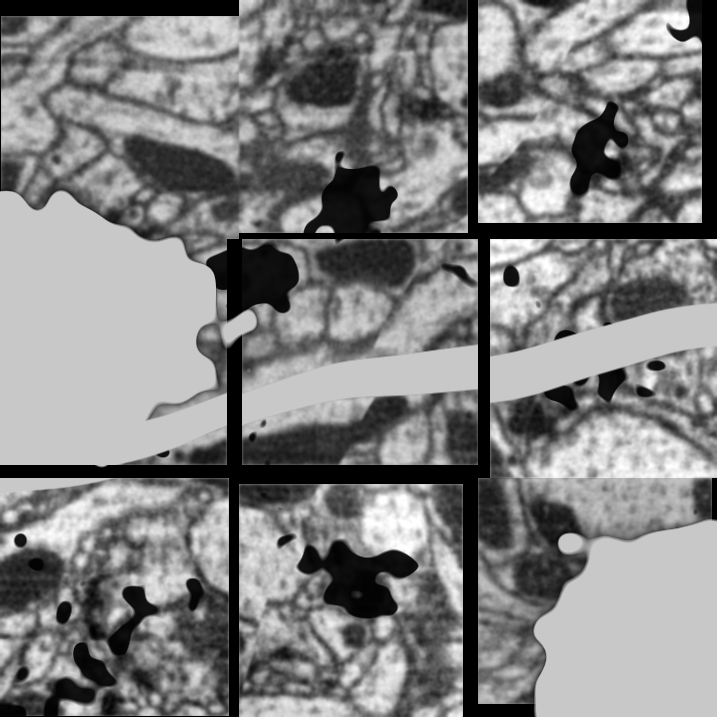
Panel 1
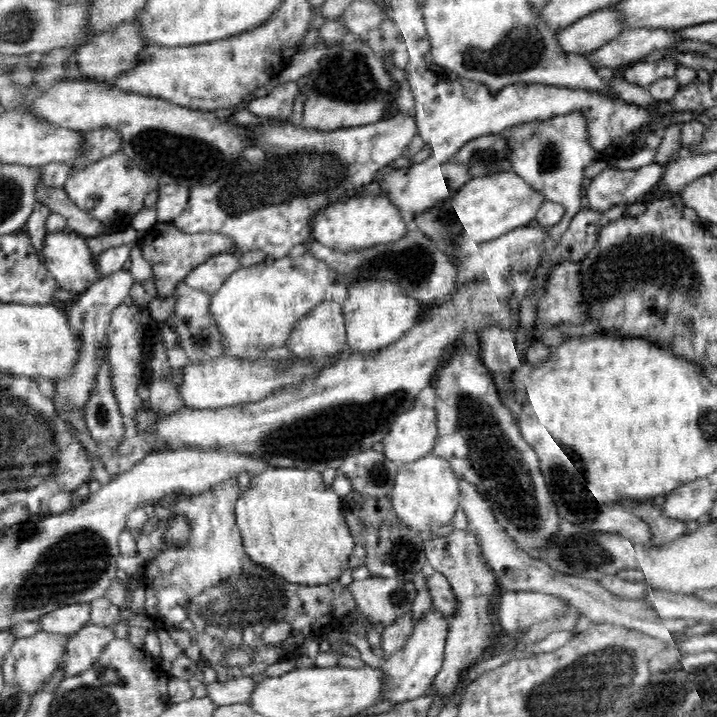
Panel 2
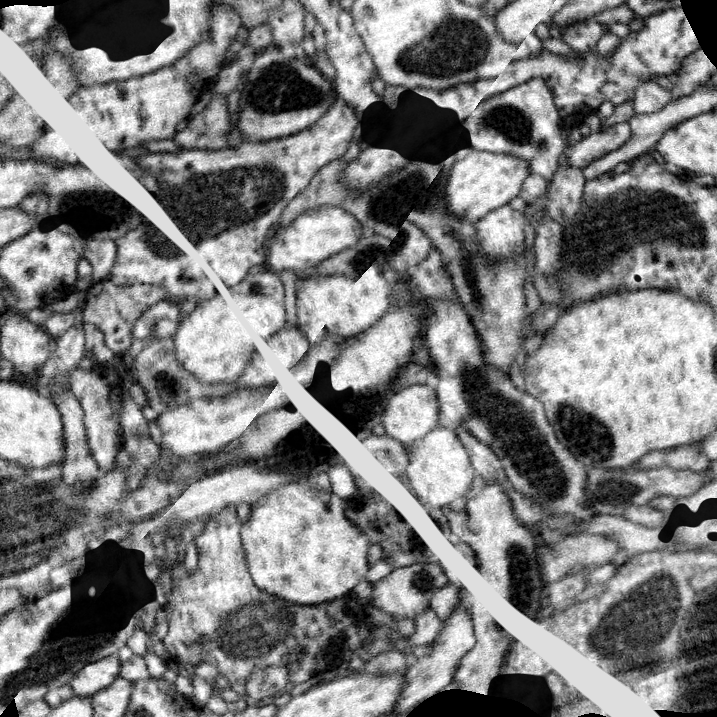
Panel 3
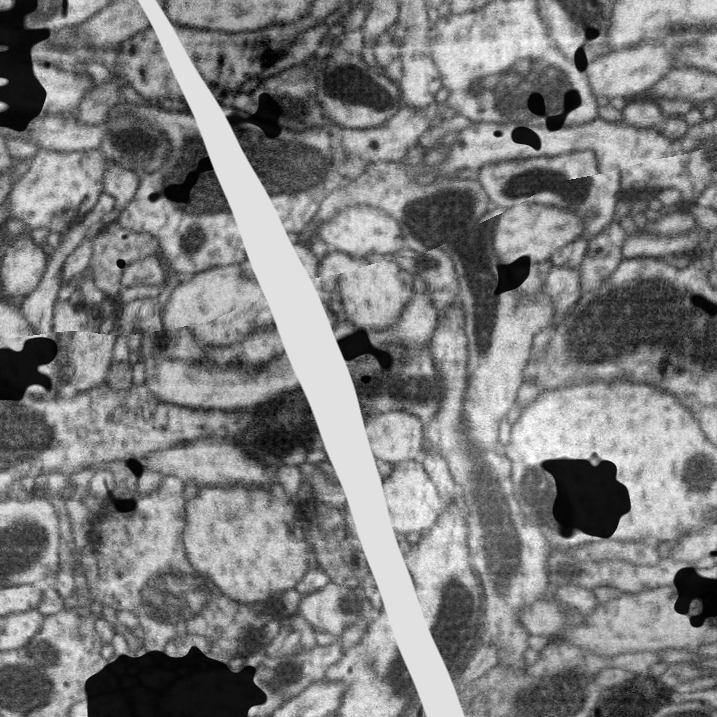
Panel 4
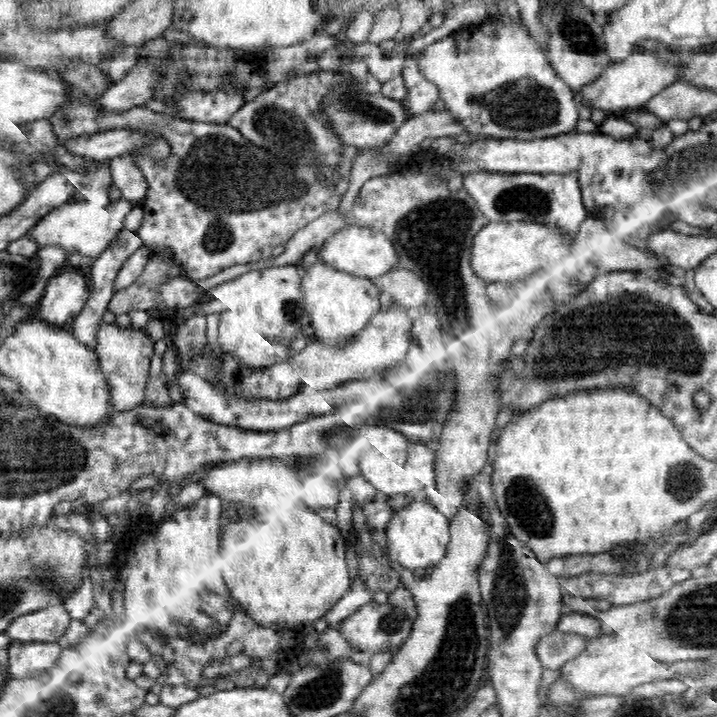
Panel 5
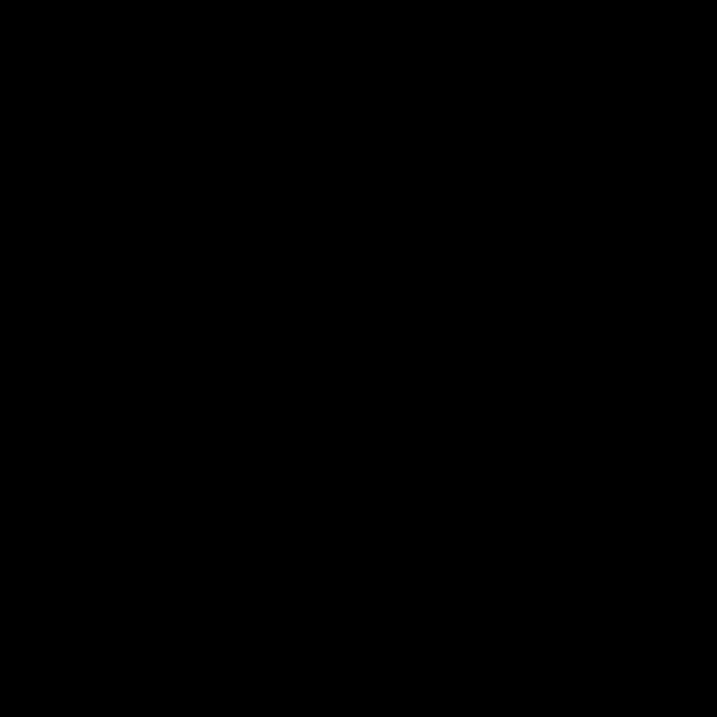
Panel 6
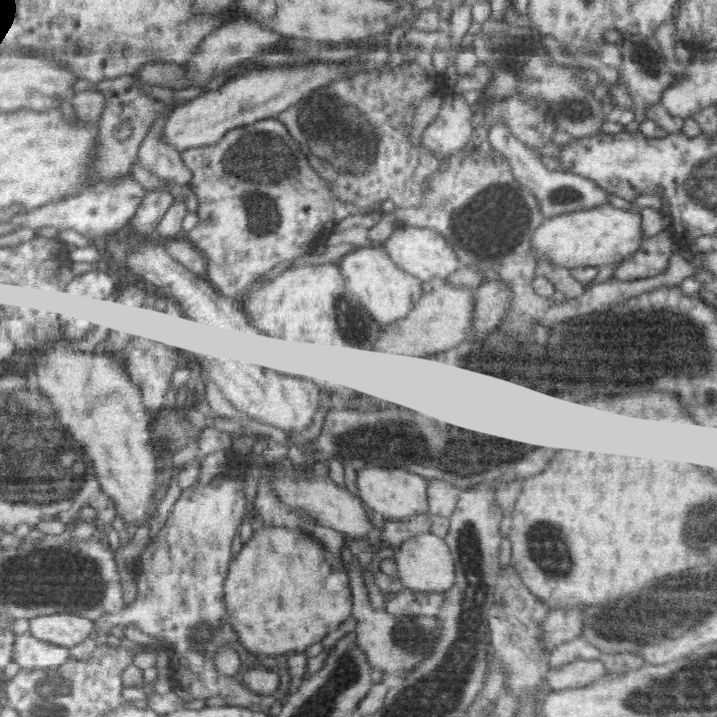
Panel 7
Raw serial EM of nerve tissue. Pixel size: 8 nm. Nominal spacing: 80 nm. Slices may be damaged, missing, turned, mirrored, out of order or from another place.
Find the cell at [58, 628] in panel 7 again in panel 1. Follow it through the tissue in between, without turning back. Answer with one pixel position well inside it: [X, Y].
[19, 623]

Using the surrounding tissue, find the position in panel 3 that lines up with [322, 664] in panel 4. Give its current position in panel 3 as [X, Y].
[415, 651]

